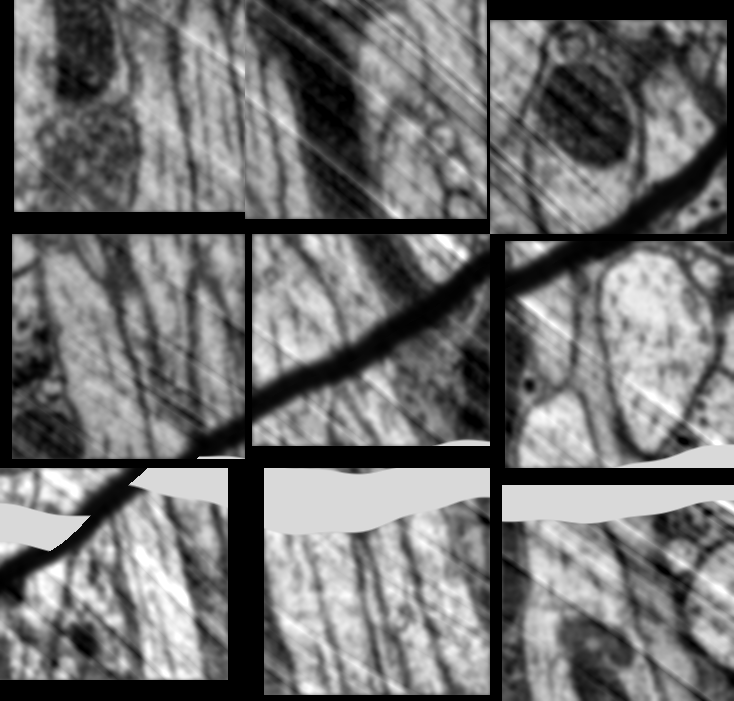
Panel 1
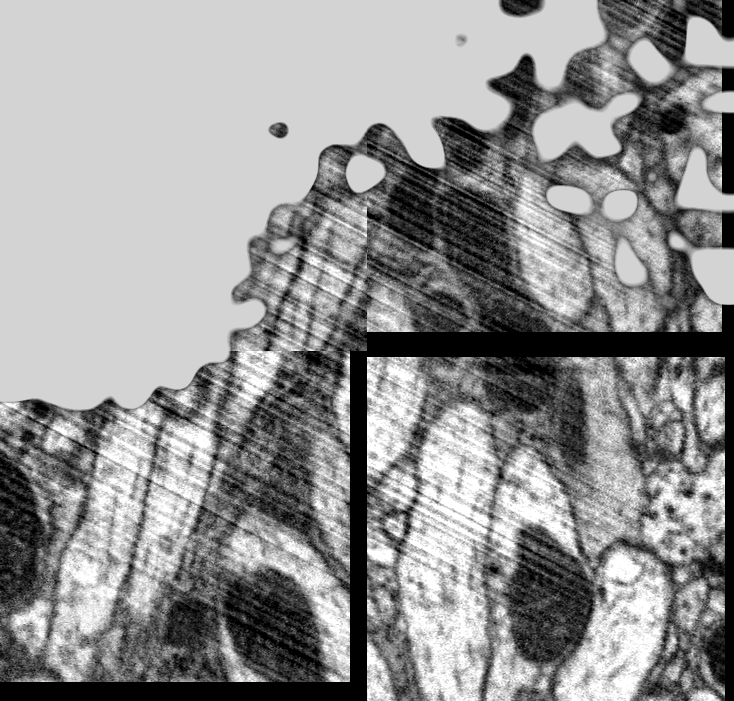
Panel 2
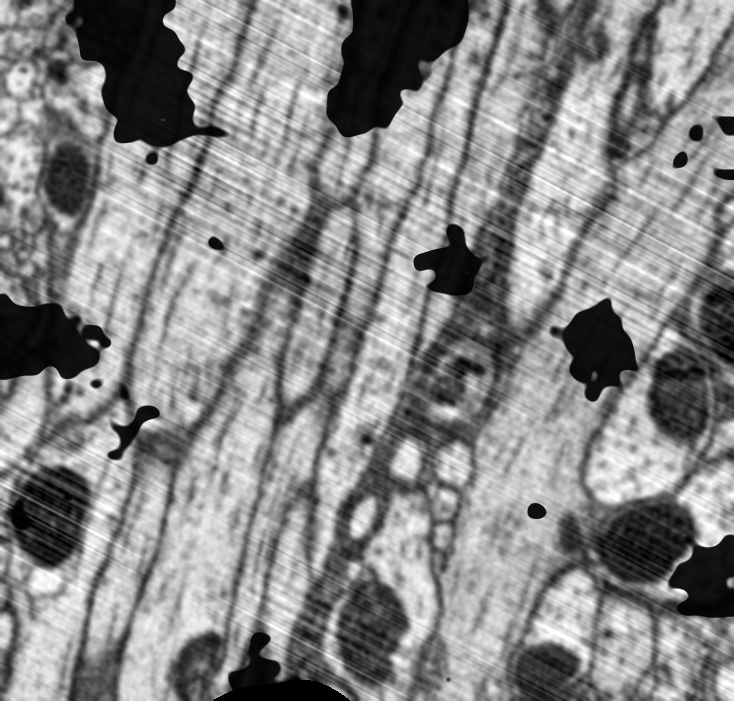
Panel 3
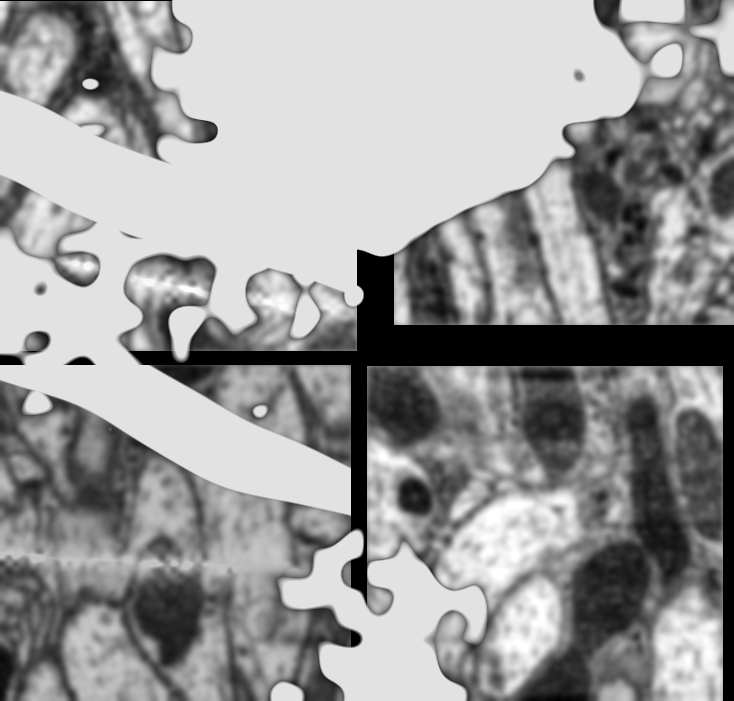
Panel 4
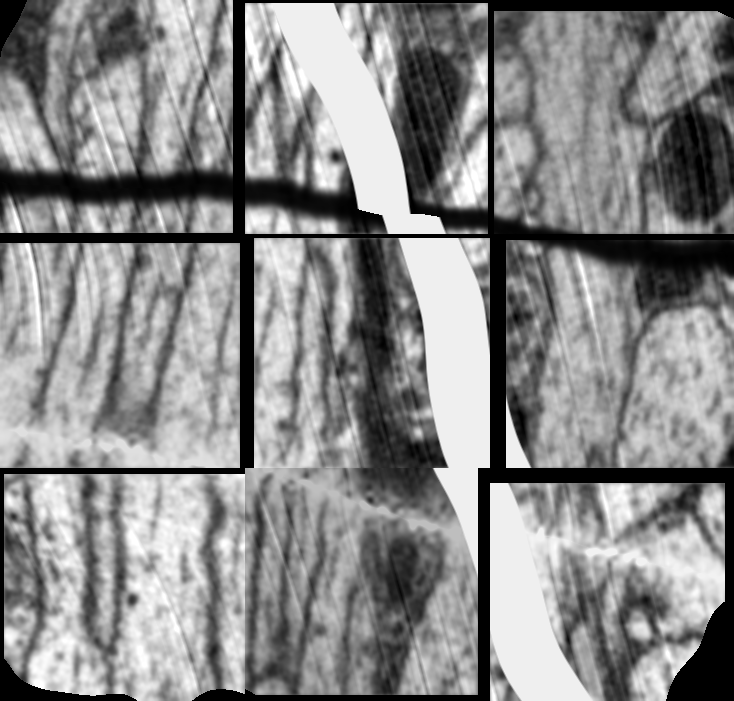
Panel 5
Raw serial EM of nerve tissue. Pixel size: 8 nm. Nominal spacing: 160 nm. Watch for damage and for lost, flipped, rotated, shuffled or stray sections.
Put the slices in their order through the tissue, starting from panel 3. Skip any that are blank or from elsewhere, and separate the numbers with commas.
3, 5, 1, 2, 4

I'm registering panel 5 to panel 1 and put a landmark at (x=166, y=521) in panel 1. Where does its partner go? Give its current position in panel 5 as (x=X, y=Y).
(x=128, y=479)

